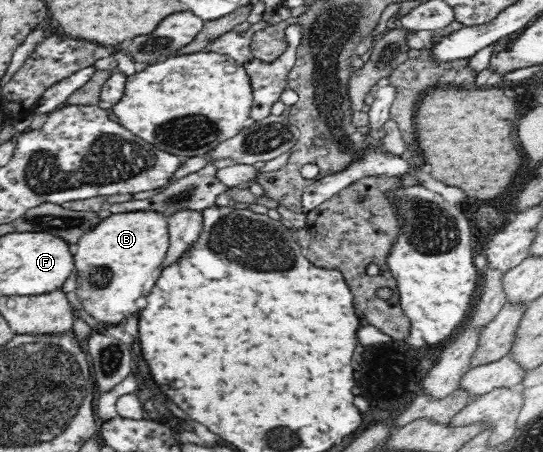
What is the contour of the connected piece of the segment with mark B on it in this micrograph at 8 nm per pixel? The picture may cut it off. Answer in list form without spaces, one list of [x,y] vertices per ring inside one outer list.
[[[135,210],[119,214],[111,214],[97,224],[95,230],[89,230],[83,238],[79,238],[74,250],[74,265],[77,268],[75,290],[78,299],[81,300],[85,312],[97,318],[99,322],[107,325],[118,325],[129,314],[137,312],[133,310],[135,300],[143,294],[143,284],[147,278],[153,276],[153,270],[161,266],[165,252],[170,245],[170,235],[167,216],[156,210]]]

